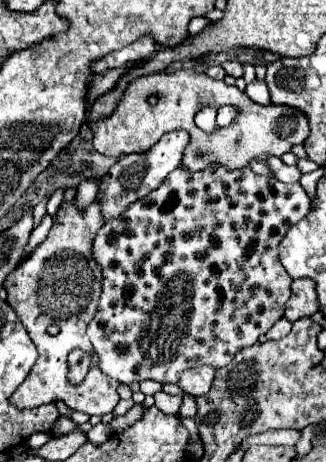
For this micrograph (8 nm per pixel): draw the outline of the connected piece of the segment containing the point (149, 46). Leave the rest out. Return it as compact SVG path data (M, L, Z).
M144 35L140 39L136 39L132 45L120 49L120 51L114 51L114 53L108 53L104 59L100 61L94 61L90 65L90 69L94 73L104 73L108 69L118 69L118 67L124 67L128 63L134 63L136 59L146 59L146 57L152 57L154 53L158 51L158 43L156 39L152 39L150 35Z

